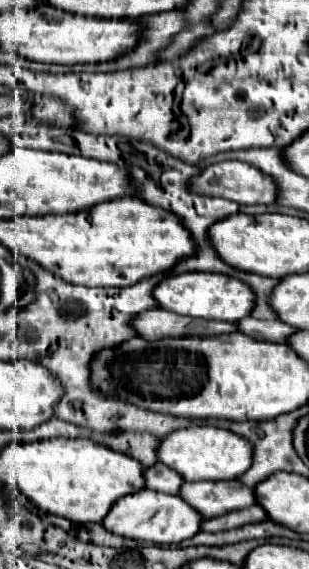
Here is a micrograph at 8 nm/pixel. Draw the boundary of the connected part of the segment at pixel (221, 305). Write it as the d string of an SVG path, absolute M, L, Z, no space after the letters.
M185 272L169 276L161 280L157 288L153 288L153 300L157 300L159 308L177 312L181 316L223 320L223 322L235 322L239 318L245 318L253 308L253 292L249 286L245 286L237 278L213 272Z

